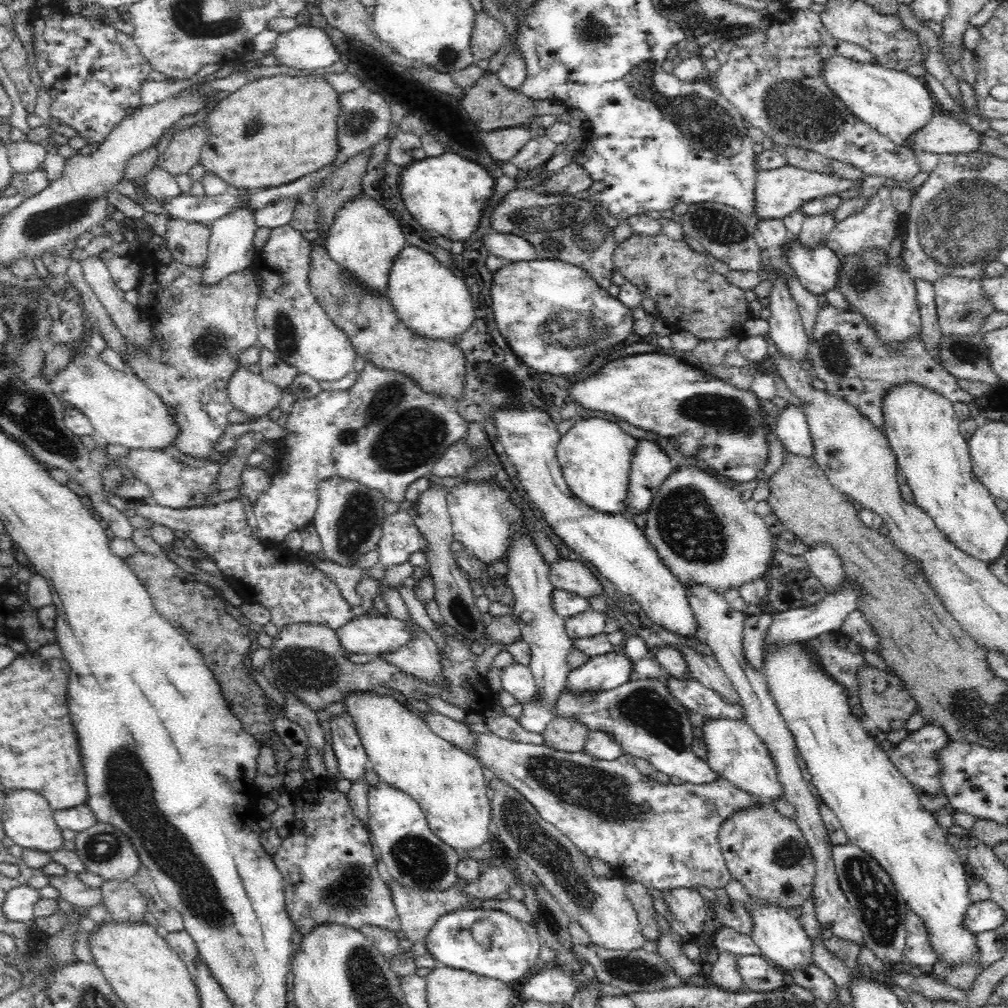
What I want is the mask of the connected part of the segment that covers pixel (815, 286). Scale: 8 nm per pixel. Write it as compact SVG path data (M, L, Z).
M792 237L792 242L781 245L784 255L786 255L786 262L794 268L800 284L809 290L812 294L818 296L819 294L826 294L828 290L836 290L838 288L838 281L840 281L840 272L842 262L840 256L835 253L826 244L820 244L818 248L804 248L797 237Z

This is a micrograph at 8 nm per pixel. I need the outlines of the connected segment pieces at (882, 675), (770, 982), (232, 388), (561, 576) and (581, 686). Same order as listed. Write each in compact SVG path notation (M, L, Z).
M866 663L864 668L858 670L858 683L860 683L859 701L863 713L873 728L885 733L905 728L910 716L916 712L918 703L898 676Z
M742 956L736 961L738 974L742 977L744 991L773 991L788 984L787 975L768 964L762 956Z
M240 367L228 381L227 396L234 409L260 419L279 406L282 388L266 382L261 373L255 374Z
M558 559L549 564L549 581L554 588L562 588L579 594L582 598L604 596L598 578L578 561Z
M610 652L600 657L590 657L584 666L569 673L564 692L584 694L612 690L630 681L633 663L623 652Z

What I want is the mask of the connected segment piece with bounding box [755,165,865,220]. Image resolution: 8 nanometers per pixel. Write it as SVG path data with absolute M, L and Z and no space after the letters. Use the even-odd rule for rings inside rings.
M791 165L777 170L758 170L755 186L756 217L762 219L783 219L790 213L801 210L806 202L831 195L841 195L850 189L862 186L862 180L847 180L833 174L821 174Z

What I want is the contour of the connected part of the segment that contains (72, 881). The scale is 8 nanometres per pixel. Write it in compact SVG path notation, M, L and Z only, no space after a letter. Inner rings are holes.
M52 875L49 885L60 892L61 898L74 907L90 908L103 900L101 888L90 888L75 875Z

